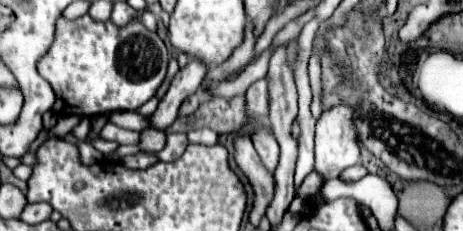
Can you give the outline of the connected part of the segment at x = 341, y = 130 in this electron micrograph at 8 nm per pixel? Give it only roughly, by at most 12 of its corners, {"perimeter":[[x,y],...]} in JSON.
{"perimeter":[[348,105],[316,123],[316,171],[340,177],[360,161]]}

